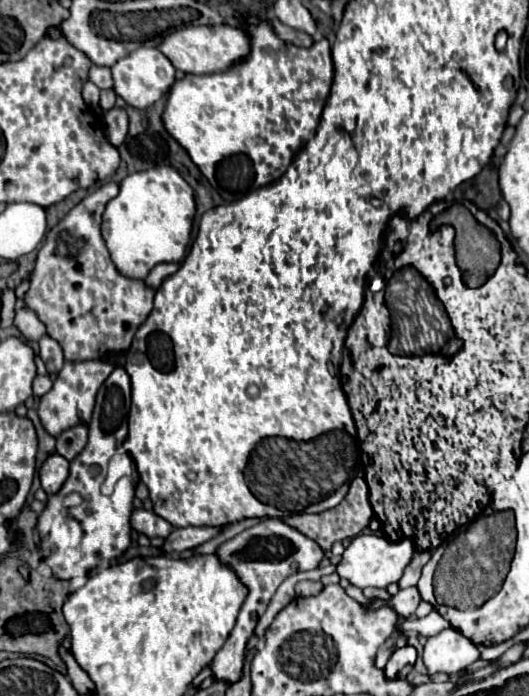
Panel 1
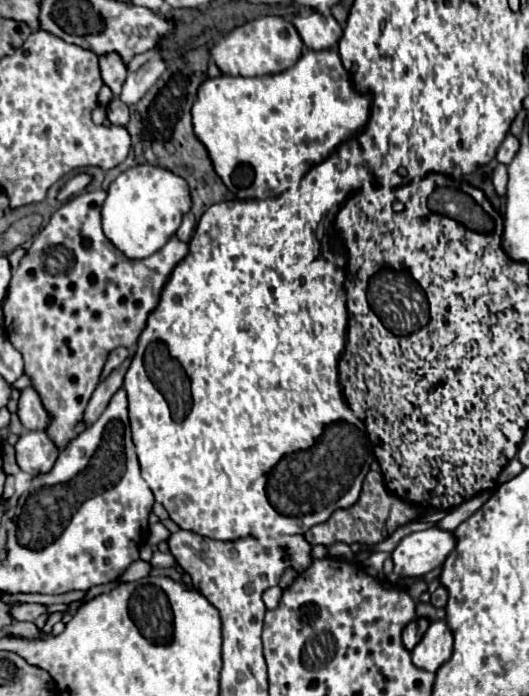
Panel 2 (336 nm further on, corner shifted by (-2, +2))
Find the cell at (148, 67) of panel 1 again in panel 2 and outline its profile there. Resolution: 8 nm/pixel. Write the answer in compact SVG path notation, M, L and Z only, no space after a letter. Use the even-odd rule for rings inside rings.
M155 57L155 59L147 61L135 73L129 73L127 75L119 99L125 105L135 105L155 85L155 81L161 77L161 73L165 69L167 69L167 65L165 65L165 61L161 57Z

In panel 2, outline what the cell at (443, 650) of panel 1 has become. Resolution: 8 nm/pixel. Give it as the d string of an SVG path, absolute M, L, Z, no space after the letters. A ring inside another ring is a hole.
M433 621L423 639L411 651L413 665L425 671L437 671L453 653L453 633L445 621Z

